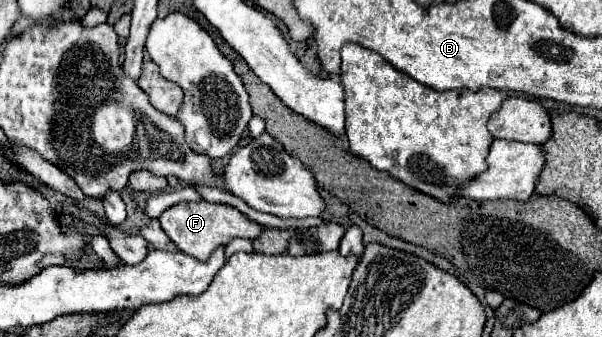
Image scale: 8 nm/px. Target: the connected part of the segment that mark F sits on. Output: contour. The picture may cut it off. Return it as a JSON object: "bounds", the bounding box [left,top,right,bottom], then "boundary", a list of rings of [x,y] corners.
{"bounds":[158,200,260,260],"boundary":[[[206,200],[198,202],[180,202],[164,210],[158,218],[162,230],[168,234],[168,238],[178,246],[178,250],[198,258],[208,260],[210,252],[218,248],[218,244],[228,244],[232,238],[254,238],[260,232],[260,224],[246,218],[240,210],[226,204],[212,204]]]}

